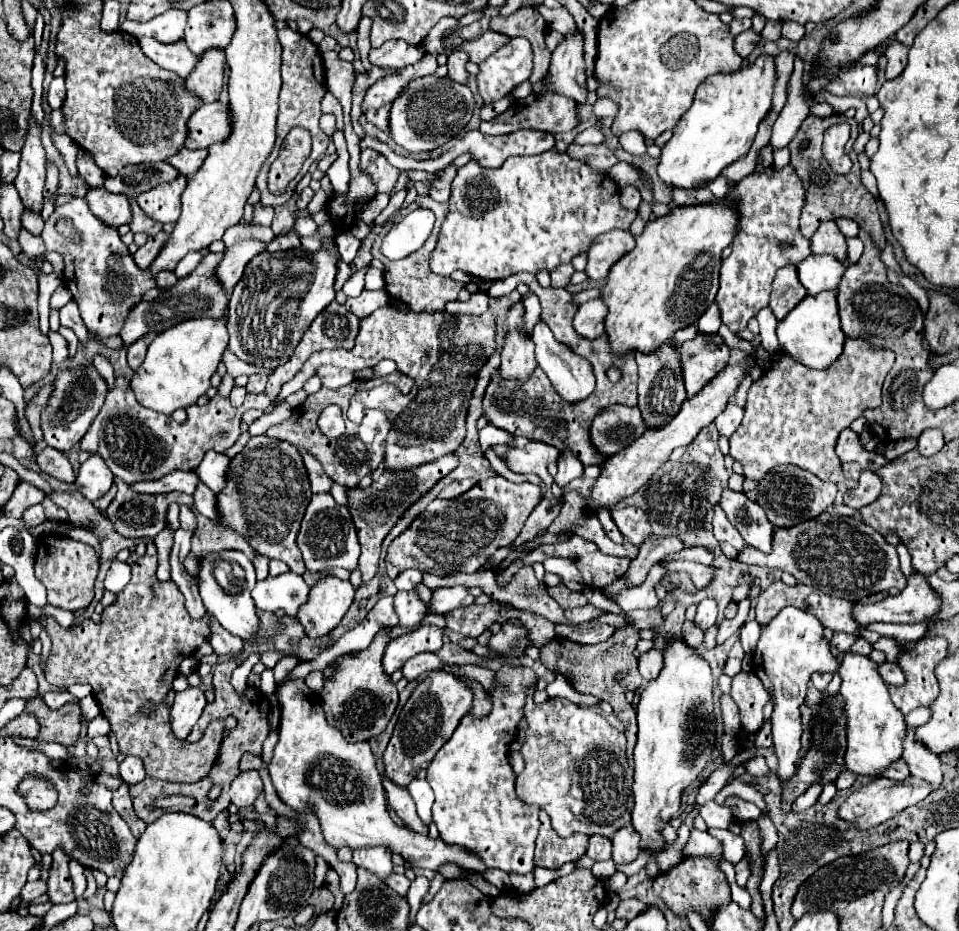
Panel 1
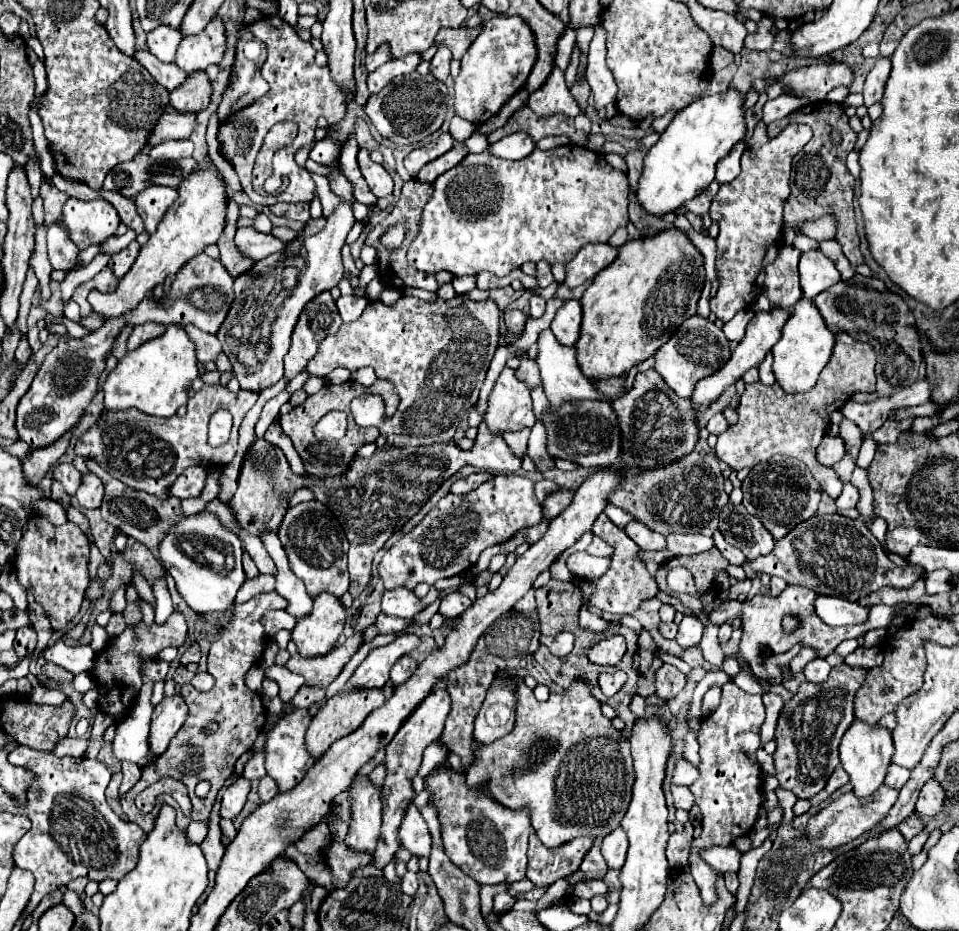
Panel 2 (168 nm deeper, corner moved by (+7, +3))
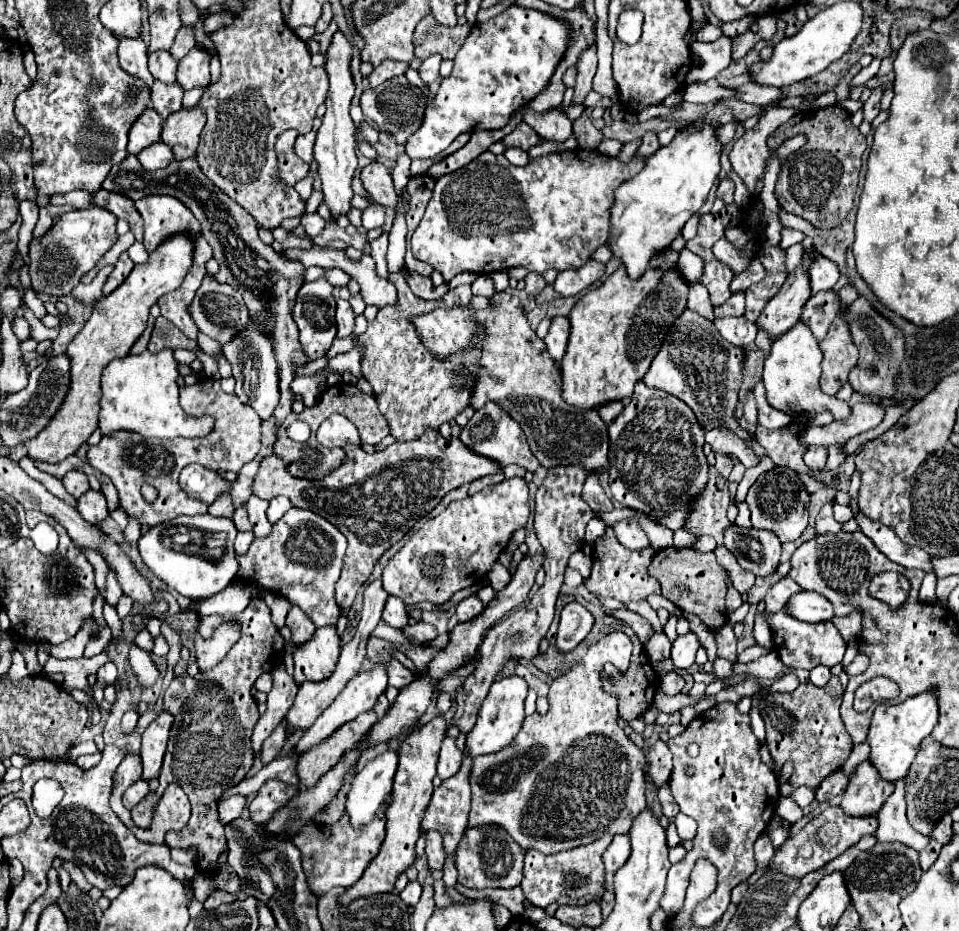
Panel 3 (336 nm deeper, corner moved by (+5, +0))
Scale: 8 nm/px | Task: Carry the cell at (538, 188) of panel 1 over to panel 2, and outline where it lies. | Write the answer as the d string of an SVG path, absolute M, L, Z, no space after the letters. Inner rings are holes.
M567 144L567 146L559 146L553 150L539 150L535 148L531 152L531 156L521 158L521 160L503 160L503 158L495 158L489 152L481 152L481 154L467 154L465 160L461 160L455 168L447 170L445 174L441 174L435 184L433 184L433 196L427 202L427 206L423 208L423 220L421 220L421 230L419 236L415 238L415 242L411 244L409 252L407 252L407 260L411 266L415 266L421 272L431 272L437 274L441 270L451 272L453 276L477 276L479 272L491 272L495 276L507 276L511 270L521 268L523 262L541 262L547 260L549 264L557 264L563 262L567 264L569 260L575 258L575 254L581 250L581 246L589 244L589 242L607 242L613 232L621 226L629 224L629 214L627 214L627 194L629 194L629 184L627 184L627 176L619 170L613 170L605 158L597 152L589 152L587 148L579 146L579 144Z

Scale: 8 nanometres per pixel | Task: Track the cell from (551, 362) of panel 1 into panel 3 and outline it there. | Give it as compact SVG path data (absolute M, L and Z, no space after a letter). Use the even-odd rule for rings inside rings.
M615 401L615 403L607 403L603 407L599 407L599 415L601 419L605 419L605 423L609 425L613 419L617 419L617 415L623 411L623 403Z

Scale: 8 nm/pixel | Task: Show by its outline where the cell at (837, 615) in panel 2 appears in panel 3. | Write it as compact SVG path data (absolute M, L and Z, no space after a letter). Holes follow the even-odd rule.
M799 591L789 597L789 603L785 607L789 607L789 615L793 615L793 619L801 619L807 623L819 623L819 621L833 619L831 603L829 601L825 603L825 597L817 593Z

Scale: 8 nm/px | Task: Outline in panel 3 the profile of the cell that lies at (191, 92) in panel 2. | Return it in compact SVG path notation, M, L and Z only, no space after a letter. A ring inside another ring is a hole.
M183 107L181 111L173 113L163 127L161 141L173 149L175 161L183 161L195 155L201 129L205 127L205 113L201 109L193 111Z

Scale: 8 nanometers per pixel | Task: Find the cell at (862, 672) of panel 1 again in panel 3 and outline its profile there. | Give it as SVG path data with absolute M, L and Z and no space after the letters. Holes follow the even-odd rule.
M863 761L849 779L841 799L841 809L851 817L877 815L881 803L885 803L885 799L893 793L893 787L895 783L881 779L877 769L869 761Z

